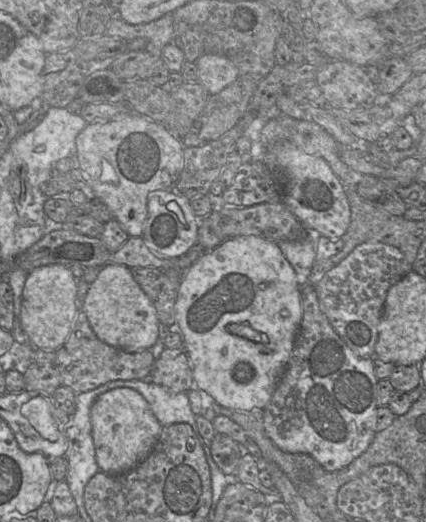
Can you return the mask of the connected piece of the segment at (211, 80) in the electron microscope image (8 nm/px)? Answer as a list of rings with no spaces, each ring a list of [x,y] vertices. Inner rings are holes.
[[[205,54],[195,63],[198,81],[210,95],[218,94],[239,77],[236,65],[224,55]]]

